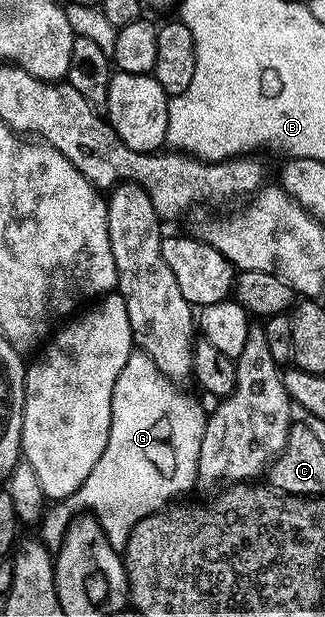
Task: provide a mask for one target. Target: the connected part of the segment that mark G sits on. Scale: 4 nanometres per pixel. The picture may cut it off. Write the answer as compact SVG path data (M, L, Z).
M137 350L131 351L128 362L124 362L124 370L120 370L120 378L116 378L116 386L112 390L112 422L108 446L104 446L100 462L92 466L92 474L84 478L81 486L67 500L51 503L40 521L40 539L47 548L61 548L66 527L70 525L75 514L92 513L100 522L110 545L119 550L125 549L132 530L144 517L151 516L153 512L163 511L171 502L177 501L174 499L181 492L195 487L198 478L200 438L204 438L208 412L192 397L185 396L182 392L174 393L174 388L175 385L160 372L152 358Z

